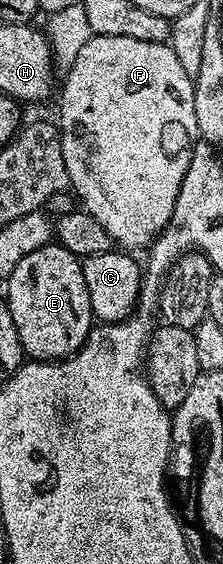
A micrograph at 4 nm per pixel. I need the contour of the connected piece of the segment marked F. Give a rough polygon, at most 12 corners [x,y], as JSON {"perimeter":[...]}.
{"perimeter":[[94,35],[60,82],[72,192],[125,251],[199,140],[168,44]]}

